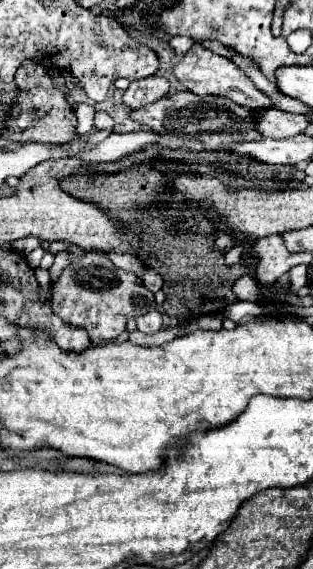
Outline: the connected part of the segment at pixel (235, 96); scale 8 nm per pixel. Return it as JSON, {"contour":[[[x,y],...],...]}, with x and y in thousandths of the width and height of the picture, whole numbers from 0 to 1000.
{"contour":[[[617,77],[604,84],[604,91],[585,98],[585,105],[565,112],[559,127],[572,144],[591,148],[591,155],[604,155],[610,162],[623,165],[700,165],[700,169],[725,169],[738,172],[744,179],[770,183],[770,186],[789,186],[789,190],[866,190],[872,183],[859,179],[859,172],[827,162],[802,141],[725,102],[649,84],[642,77]]]}

